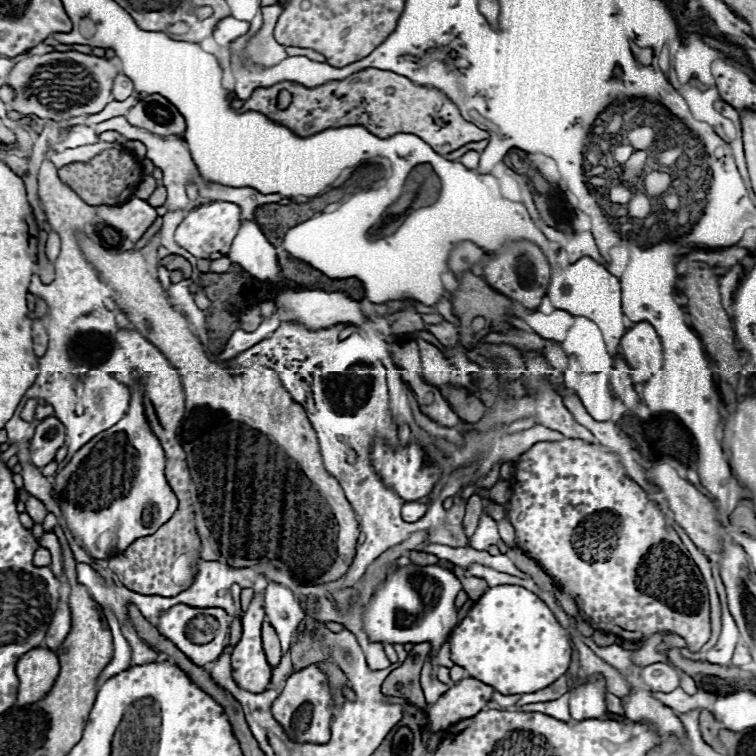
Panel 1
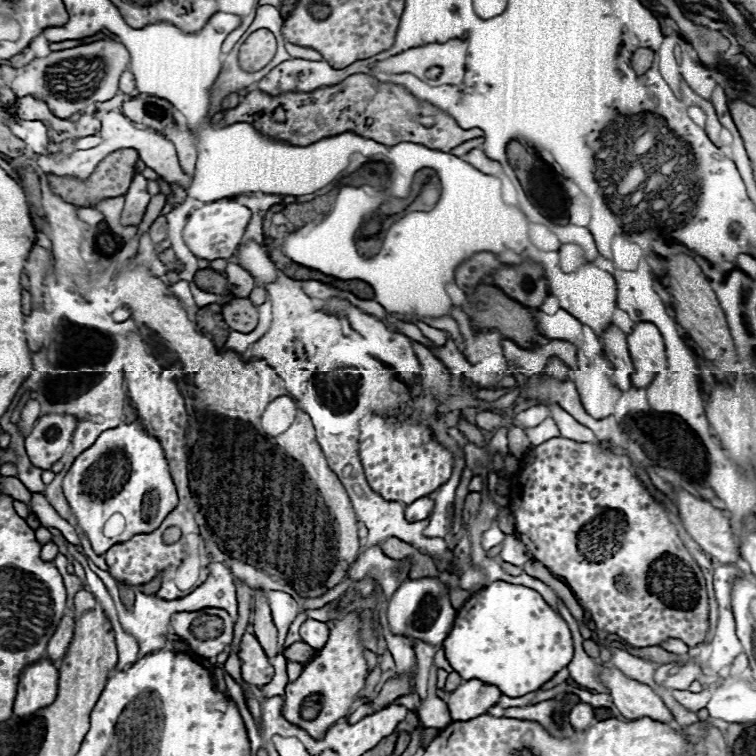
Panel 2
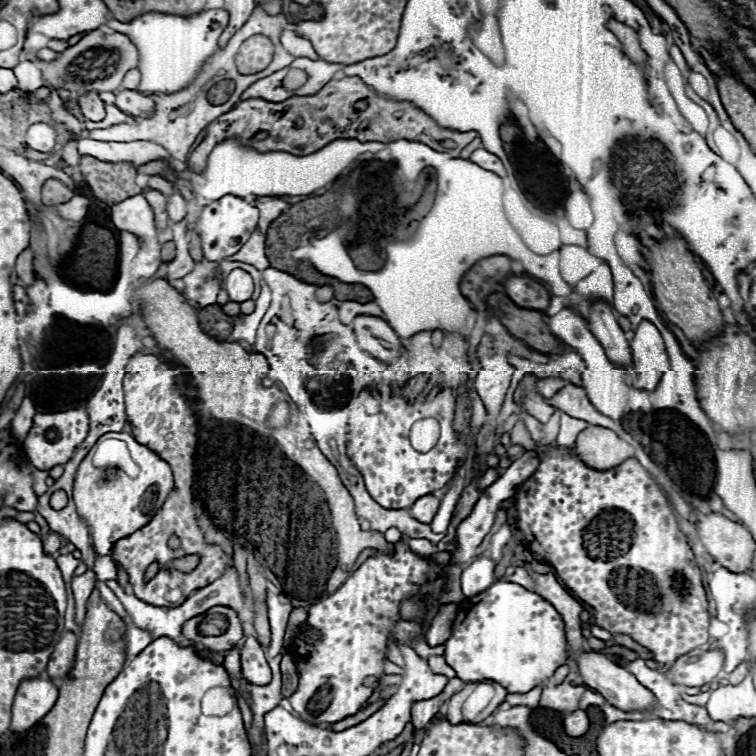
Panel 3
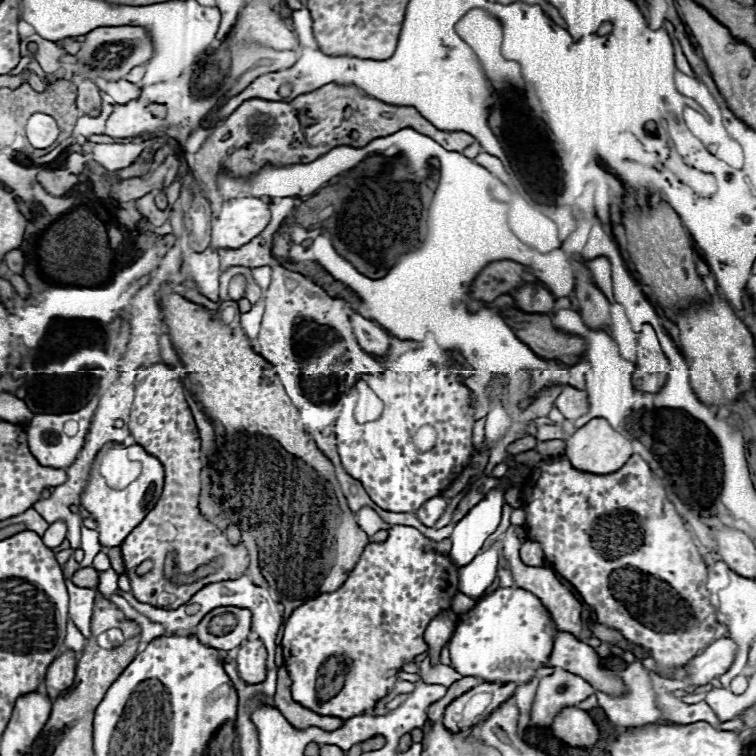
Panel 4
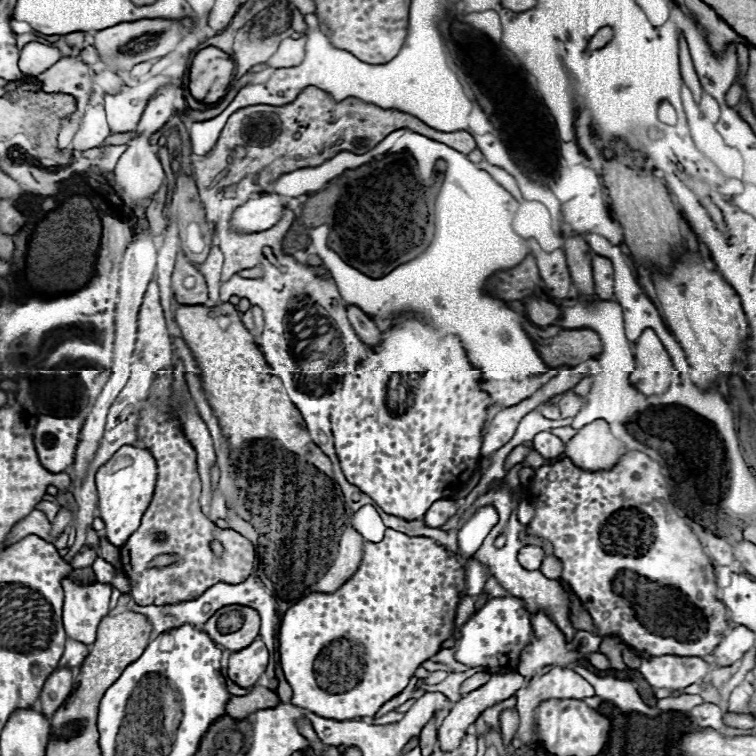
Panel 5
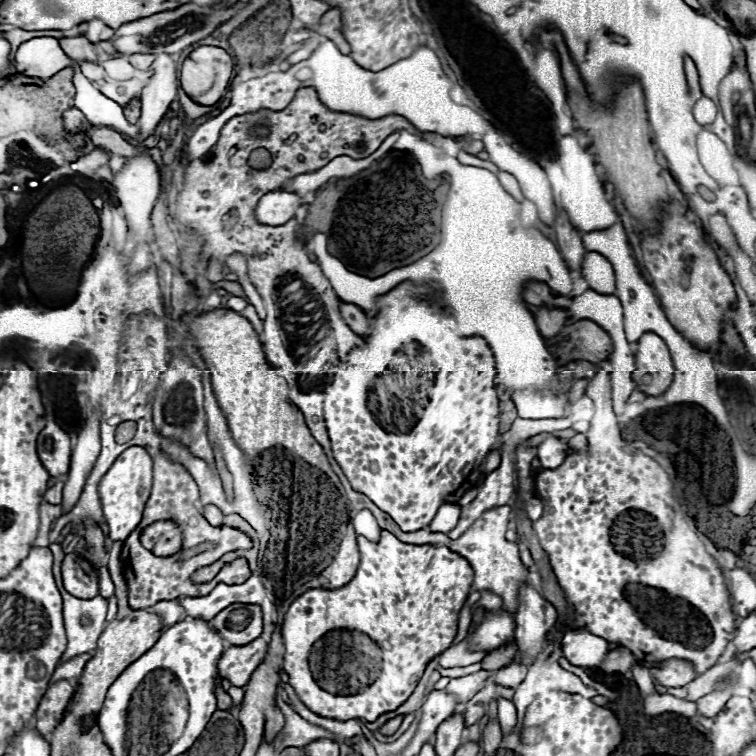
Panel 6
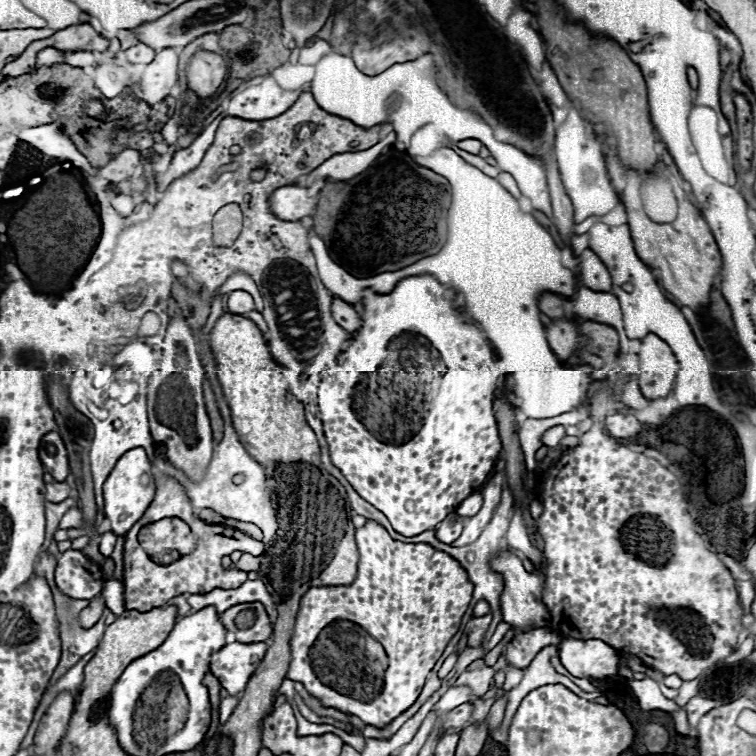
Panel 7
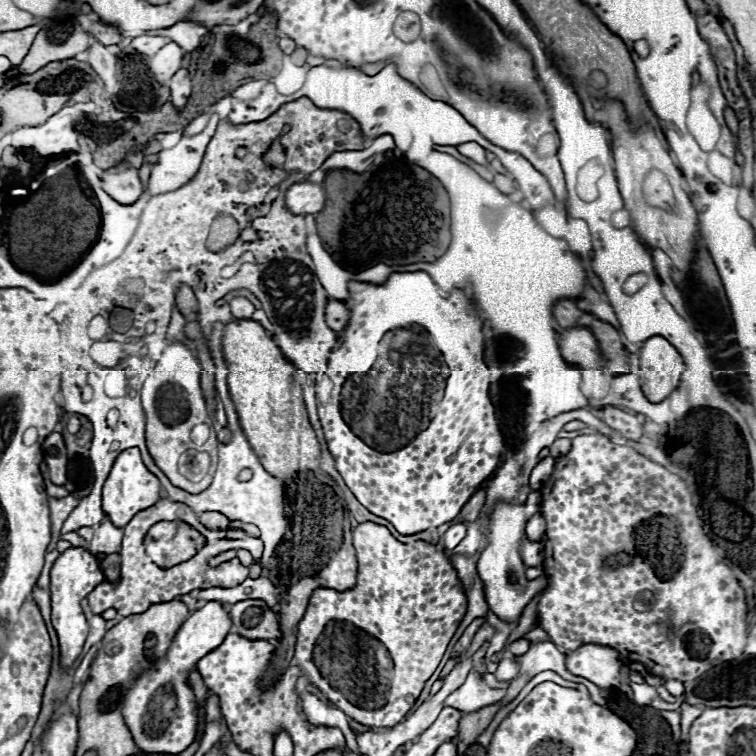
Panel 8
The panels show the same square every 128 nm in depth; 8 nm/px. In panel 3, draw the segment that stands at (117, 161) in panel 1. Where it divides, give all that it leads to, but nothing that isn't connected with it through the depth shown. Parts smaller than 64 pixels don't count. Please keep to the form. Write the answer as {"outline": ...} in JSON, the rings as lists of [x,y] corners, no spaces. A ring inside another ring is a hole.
{"outline":[[[82,156],[80,172],[84,180],[90,184],[92,194],[100,200],[116,204],[140,194],[140,188],[136,186],[136,168],[126,162],[110,164],[100,162],[92,156]],[[50,178],[50,180],[44,182],[44,186],[42,186],[42,202],[46,206],[56,206],[56,204],[68,202],[70,198],[72,198],[72,190],[64,182],[60,182],[56,178]]]}

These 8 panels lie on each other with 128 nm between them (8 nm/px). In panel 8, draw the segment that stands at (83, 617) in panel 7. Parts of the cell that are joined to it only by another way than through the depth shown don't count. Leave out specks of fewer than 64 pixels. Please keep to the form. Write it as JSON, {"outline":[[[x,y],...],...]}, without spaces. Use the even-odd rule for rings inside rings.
{"outline":[[[158,500],[154,506],[138,512],[124,528],[124,536],[122,536],[122,574],[120,574],[120,582],[118,584],[112,584],[108,580],[100,582],[90,594],[90,610],[92,614],[102,614],[104,610],[108,608],[116,608],[120,616],[130,616],[130,614],[142,614],[146,612],[152,604],[160,604],[160,602],[170,602],[174,600],[176,596],[182,596],[182,594],[188,594],[192,590],[206,590],[210,586],[238,586],[238,582],[242,582],[242,578],[248,578],[248,572],[250,572],[250,566],[216,566],[216,568],[210,568],[208,566],[208,558],[212,556],[218,556],[220,552],[226,552],[226,550],[240,550],[240,548],[246,548],[252,558],[254,558],[254,564],[260,562],[260,556],[262,556],[262,540],[260,538],[252,538],[248,536],[246,532],[242,530],[236,530],[236,540],[228,536],[228,530],[208,530],[204,528],[196,514],[188,508],[188,506],[182,506],[182,502],[172,502],[172,500]],[[162,520],[180,520],[180,522],[188,522],[192,528],[196,528],[202,536],[206,536],[206,546],[190,560],[182,562],[182,564],[176,564],[174,568],[170,570],[162,570],[158,568],[148,556],[146,556],[144,547],[144,536],[146,532],[156,524],[156,522],[162,522]]]}

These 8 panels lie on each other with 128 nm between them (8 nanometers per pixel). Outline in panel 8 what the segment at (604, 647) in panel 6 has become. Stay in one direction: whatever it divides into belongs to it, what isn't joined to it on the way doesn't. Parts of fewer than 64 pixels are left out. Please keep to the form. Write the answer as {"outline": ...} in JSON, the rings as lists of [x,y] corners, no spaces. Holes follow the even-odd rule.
{"outline":[[[580,646],[566,656],[566,666],[572,674],[582,676],[596,686],[610,690],[620,684],[620,656],[604,646]]]}

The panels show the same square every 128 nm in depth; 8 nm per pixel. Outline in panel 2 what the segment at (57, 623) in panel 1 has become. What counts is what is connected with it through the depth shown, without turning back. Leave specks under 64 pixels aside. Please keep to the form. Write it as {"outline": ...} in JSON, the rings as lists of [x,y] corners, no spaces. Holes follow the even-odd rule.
{"outline":[[[64,616],[62,622],[58,624],[58,630],[54,632],[54,636],[48,642],[48,648],[46,648],[48,660],[52,660],[52,662],[62,660],[72,642],[72,636],[74,636],[74,620],[70,616]]]}

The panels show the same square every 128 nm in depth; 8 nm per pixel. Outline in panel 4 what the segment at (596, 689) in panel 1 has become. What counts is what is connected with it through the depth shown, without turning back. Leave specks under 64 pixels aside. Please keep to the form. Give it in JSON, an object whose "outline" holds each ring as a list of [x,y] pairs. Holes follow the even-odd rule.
{"outline":[[[576,706],[562,708],[552,720],[552,734],[572,748],[592,748],[598,742],[598,726],[586,710]]]}

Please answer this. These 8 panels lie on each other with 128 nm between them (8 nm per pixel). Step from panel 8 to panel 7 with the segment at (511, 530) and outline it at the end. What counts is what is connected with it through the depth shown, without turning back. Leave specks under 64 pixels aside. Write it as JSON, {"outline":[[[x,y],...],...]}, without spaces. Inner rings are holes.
{"outline":[[[510,550],[498,552],[492,560],[490,560],[490,568],[502,576],[504,580],[504,590],[500,594],[500,612],[502,612],[502,620],[514,628],[520,630],[528,630],[530,626],[546,626],[548,622],[548,610],[546,606],[542,606],[542,590],[544,590],[544,576],[542,574],[530,574],[522,568],[522,560],[512,554]]]}

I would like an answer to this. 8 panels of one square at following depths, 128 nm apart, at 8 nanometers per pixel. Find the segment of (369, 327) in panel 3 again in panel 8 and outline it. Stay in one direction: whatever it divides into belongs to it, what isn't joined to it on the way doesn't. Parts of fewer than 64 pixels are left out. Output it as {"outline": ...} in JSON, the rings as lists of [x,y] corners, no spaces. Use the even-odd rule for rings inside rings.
{"outline":[[[330,300],[330,302],[326,304],[326,324],[328,324],[334,332],[340,332],[340,330],[346,326],[348,316],[350,316],[350,312],[348,312],[348,308],[344,306],[344,302],[340,302],[340,300]]]}

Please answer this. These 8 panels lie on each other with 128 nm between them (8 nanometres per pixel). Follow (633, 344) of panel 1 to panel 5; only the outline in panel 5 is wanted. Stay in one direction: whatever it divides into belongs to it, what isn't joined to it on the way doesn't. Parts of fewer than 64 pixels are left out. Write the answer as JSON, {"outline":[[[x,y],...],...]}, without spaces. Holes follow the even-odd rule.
{"outline":[[[646,328],[636,340],[636,370],[630,374],[630,382],[638,392],[646,396],[664,394],[674,374],[674,364],[662,346],[654,330]]]}

